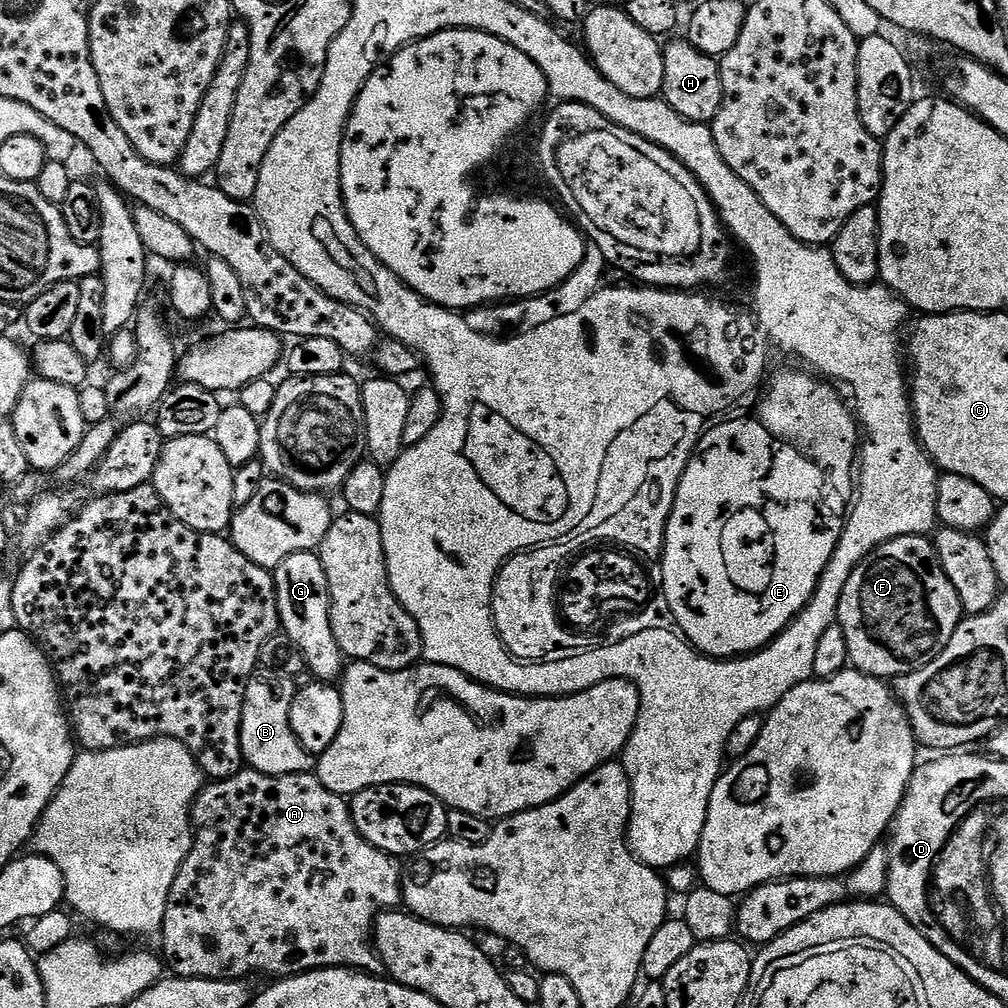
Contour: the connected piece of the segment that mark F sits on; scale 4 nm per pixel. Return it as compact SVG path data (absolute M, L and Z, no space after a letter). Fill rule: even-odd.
M903 536L878 546L850 574L838 606L838 623L846 634L846 650L851 667L865 676L895 678L926 667L954 638L962 609L958 590L946 578L936 545L928 536Z

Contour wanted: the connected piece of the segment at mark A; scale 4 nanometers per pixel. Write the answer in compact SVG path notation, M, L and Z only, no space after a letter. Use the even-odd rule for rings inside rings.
M241 770L238 775L231 776L225 780L205 783L204 787L196 795L196 803L192 806L192 827L194 829L192 849L186 858L186 862L182 862L182 866L178 870L178 878L174 878L174 886L170 890L170 898L166 906L166 918L164 919L164 931L162 933L162 941L164 940L164 960L168 963L169 969L167 971L171 975L180 976L183 980L243 980L245 978L253 978L252 976L272 976L268 978L301 976L304 972L317 972L320 968L350 968L353 972L364 972L368 976L378 976L381 978L388 976L386 966L382 962L382 958L378 954L374 943L374 929L376 927L376 918L380 913L396 910L401 907L404 894L404 874L401 861L397 857L391 856L388 852L383 852L374 846L370 846L370 842L366 842L366 838L362 838L362 834L358 834L349 801L343 796L326 790L326 786L322 786L322 782L315 774L300 772L297 776L267 776L261 772Z

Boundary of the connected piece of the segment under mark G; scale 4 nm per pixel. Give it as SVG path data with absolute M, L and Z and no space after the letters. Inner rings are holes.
M315 551L290 554L290 558L286 558L276 567L274 575L283 635L289 636L294 646L302 650L308 663L308 672L317 681L339 681L346 667L346 657L334 638L330 622L332 603L328 601L326 570L322 570L319 555Z

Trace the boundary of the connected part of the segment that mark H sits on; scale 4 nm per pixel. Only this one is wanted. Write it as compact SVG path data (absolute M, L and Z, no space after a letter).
M672 38L663 45L664 49L664 91L662 98L682 118L690 122L711 125L722 106L724 91L720 66L715 56L702 54L687 38Z

